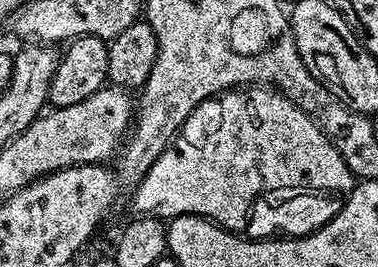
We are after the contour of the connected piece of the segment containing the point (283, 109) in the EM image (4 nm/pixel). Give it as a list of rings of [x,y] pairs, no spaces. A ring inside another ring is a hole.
[[[247,85],[227,89],[216,97],[201,101],[183,123],[180,135],[148,167],[148,175],[133,186],[135,214],[155,219],[206,217],[221,229],[229,229],[251,239],[305,237],[327,225],[336,212],[332,193],[349,194],[356,184],[348,163],[320,131],[313,119],[292,99],[269,85]],[[319,205],[319,213],[302,213]]]

